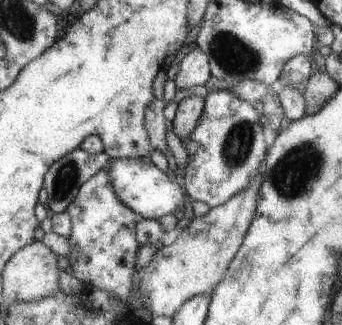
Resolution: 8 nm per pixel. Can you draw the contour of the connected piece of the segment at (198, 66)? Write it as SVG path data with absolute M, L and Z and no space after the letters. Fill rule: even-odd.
M198 47L180 61L180 69L174 77L177 89L191 89L205 85L211 78L211 68L208 57Z

